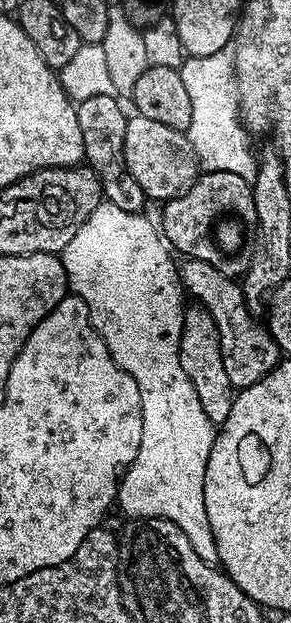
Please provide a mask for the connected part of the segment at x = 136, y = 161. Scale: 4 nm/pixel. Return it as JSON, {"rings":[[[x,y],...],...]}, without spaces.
{"rings":[[[140,113],[127,117],[124,160],[128,164],[128,172],[132,172],[136,184],[144,188],[147,199],[150,200],[179,198],[198,179],[200,173],[197,154],[193,151],[187,135],[176,128],[168,128],[168,124],[148,120],[148,116]]]}

